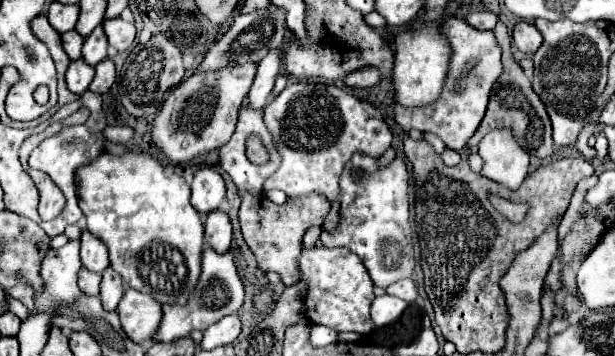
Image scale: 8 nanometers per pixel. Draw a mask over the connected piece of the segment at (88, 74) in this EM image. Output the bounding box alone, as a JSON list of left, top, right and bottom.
[66,59,94,95]

